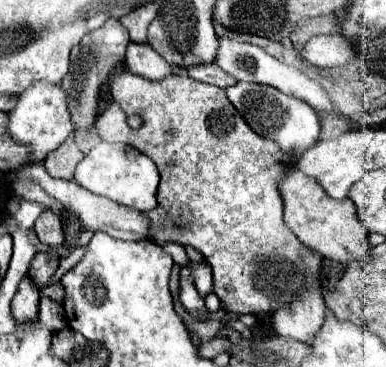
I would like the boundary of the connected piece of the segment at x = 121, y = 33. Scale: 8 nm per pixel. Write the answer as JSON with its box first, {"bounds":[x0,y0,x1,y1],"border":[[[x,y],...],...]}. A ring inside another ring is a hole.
{"bounds":[61,18,129,132],"border":[[[109,18],[99,30],[89,32],[73,50],[71,50],[71,68],[67,76],[63,78],[61,88],[67,94],[69,100],[69,110],[73,116],[73,126],[75,130],[85,132],[95,124],[97,118],[97,96],[99,96],[99,86],[103,80],[109,76],[109,72],[115,68],[115,64],[125,60],[125,48],[129,44],[129,32],[123,28],[119,20]]]}

